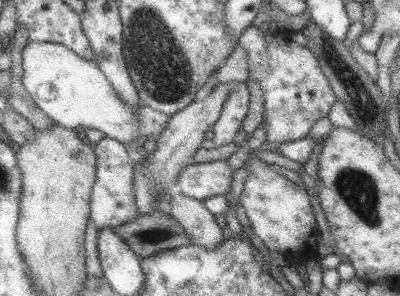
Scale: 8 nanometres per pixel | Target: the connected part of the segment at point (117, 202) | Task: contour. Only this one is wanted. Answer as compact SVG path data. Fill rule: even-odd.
M107 136L97 142L94 151L97 157L97 171L90 195L90 218L99 230L101 228L116 228L137 215L134 160L128 145Z

